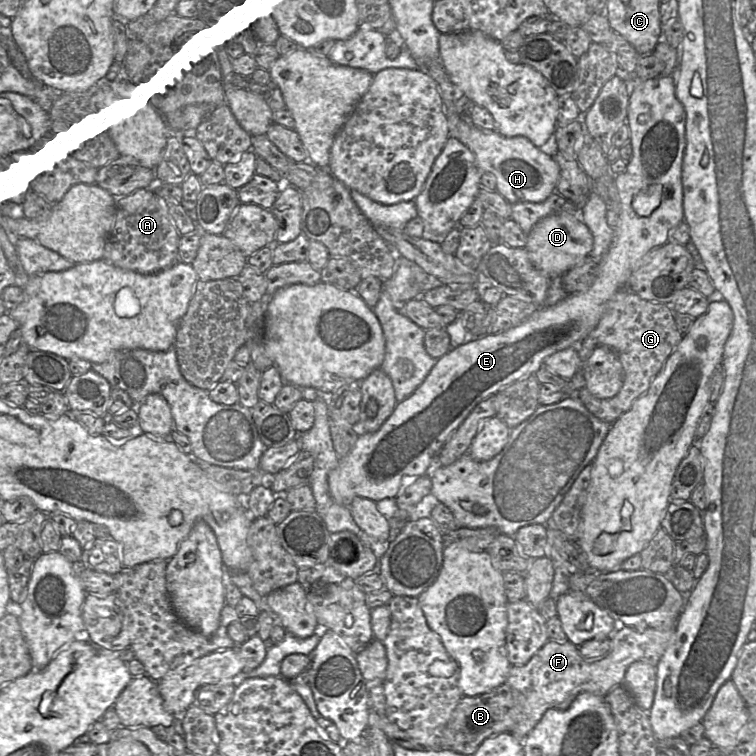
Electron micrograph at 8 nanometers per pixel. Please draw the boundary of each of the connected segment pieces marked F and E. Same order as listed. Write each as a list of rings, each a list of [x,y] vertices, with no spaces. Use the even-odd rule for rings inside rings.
[[[618,626],[611,636],[608,654],[596,662],[586,662],[579,647],[569,640],[548,640],[525,665],[510,668],[505,683],[516,692],[516,705],[518,704],[518,720],[510,733],[519,740],[524,740],[548,709],[566,710],[582,692],[605,697],[613,688],[622,685],[625,673],[633,662],[643,661],[657,667],[674,631],[675,628],[658,630]]]
[[[661,75],[644,81],[628,77],[631,87],[627,113],[630,130],[632,158],[626,170],[615,176],[615,186],[620,200],[619,223],[614,240],[597,266],[597,275],[591,287],[581,293],[568,294],[551,306],[538,309],[522,324],[500,334],[487,334],[471,338],[463,345],[451,349],[438,359],[424,382],[404,401],[397,403],[391,416],[374,433],[359,436],[355,446],[328,475],[329,491],[340,505],[350,506],[355,497],[379,502],[396,499],[402,488],[411,481],[429,474],[436,459],[452,433],[461,425],[480,402],[495,395],[506,386],[527,376],[534,376],[544,360],[555,352],[578,344],[597,326],[607,309],[607,304],[619,291],[627,288],[628,280],[642,258],[651,250],[671,241],[671,230],[684,221],[682,164],[686,148],[686,112],[676,96],[673,75]]]

